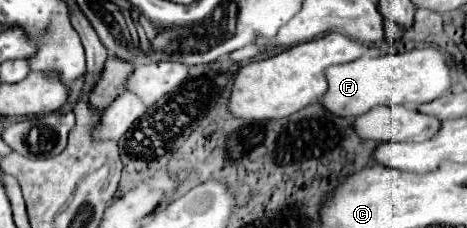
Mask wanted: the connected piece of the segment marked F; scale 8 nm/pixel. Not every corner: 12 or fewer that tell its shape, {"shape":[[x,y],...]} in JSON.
{"shape":[[424,47],[334,65],[320,103],[336,117],[422,105],[448,89]]}

